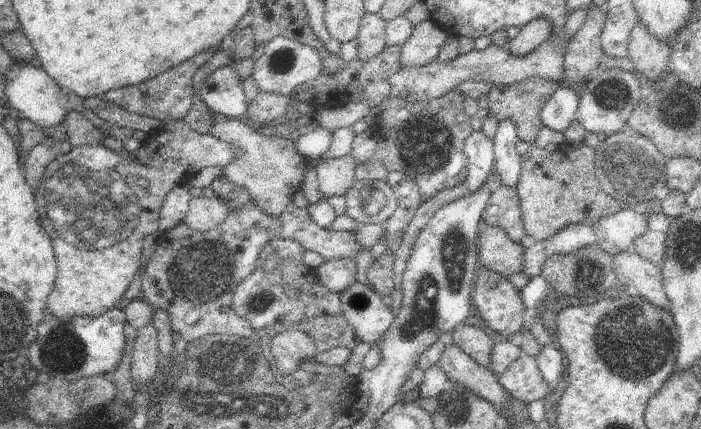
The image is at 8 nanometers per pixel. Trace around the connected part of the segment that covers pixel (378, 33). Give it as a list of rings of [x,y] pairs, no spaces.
[[[366,13],[357,34],[357,58],[370,62],[386,47],[387,22],[380,15]]]

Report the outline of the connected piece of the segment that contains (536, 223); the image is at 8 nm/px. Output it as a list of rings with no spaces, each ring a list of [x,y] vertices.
[[[534,144],[533,147],[521,154],[521,175],[516,189],[521,204],[523,227],[534,240],[547,241],[549,238],[552,238],[552,235],[555,235],[567,226],[576,223],[592,223],[604,216],[613,214],[614,206],[618,202],[614,201],[613,196],[605,193],[595,173],[596,151],[597,149],[594,147],[584,144],[577,149],[568,146],[568,148],[558,149],[556,152],[551,153],[540,149]]]

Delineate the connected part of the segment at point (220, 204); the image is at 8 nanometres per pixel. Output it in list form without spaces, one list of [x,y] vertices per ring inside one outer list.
[[[207,191],[203,197],[193,196],[190,199],[189,209],[183,222],[193,231],[207,233],[218,228],[228,214],[229,206],[224,200]]]

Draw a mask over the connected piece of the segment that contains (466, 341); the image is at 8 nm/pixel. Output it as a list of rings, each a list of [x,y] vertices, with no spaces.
[[[463,323],[454,328],[453,344],[458,345],[470,358],[483,367],[488,367],[496,343],[480,324],[466,326]]]

